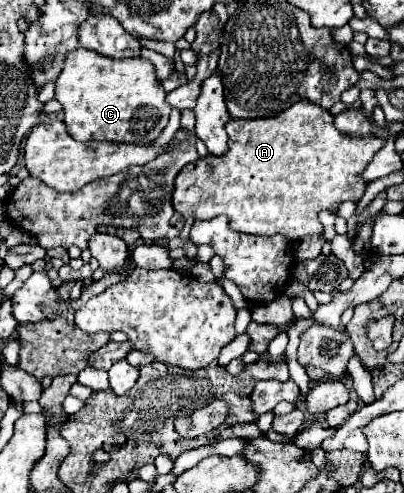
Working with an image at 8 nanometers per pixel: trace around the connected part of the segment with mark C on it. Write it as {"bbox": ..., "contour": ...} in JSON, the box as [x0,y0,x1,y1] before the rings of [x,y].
{"bbox":[54,49,170,143],"contour":[[[78,49],[68,53],[64,69],[56,81],[54,97],[62,103],[64,111],[64,123],[68,125],[68,133],[76,137],[76,141],[114,141],[114,143],[152,143],[158,139],[162,129],[168,123],[170,115],[170,105],[166,103],[166,93],[160,85],[160,81],[154,75],[154,65],[142,57],[136,59],[108,59],[100,57],[98,53]]]}

